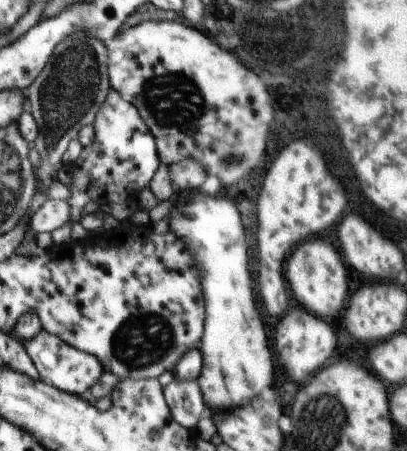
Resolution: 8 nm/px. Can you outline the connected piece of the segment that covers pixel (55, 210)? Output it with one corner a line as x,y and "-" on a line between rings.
48,199
31,217
31,227
38,232
52,232
70,222
70,207
66,200

